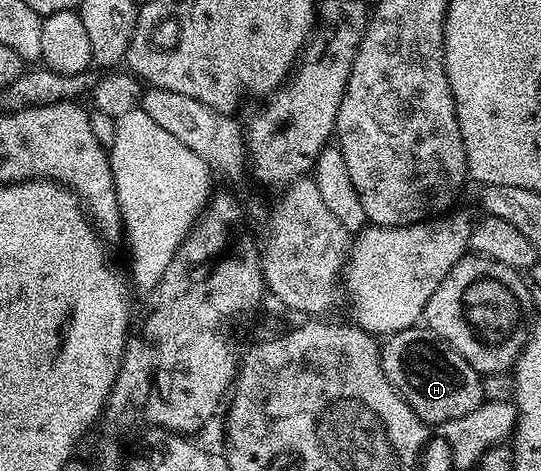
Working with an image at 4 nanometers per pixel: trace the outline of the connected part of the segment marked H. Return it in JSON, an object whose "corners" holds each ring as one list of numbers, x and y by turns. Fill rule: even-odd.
{"corners":[[429,328,396,330,381,343,384,376,402,393,411,408,428,424,441,424,468,416,484,401,483,375,473,370,444,339]]}

